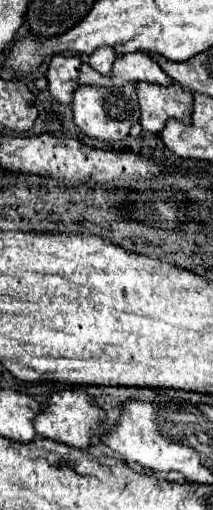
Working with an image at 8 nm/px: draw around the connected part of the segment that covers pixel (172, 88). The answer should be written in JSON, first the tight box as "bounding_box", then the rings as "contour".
{"bounding_box":[137,82,193,132],"contour":[[[173,82],[169,86],[159,84],[137,84],[137,98],[141,108],[141,126],[149,132],[161,132],[167,118],[177,118],[189,124],[193,110],[193,96],[183,92],[181,84]]]}

